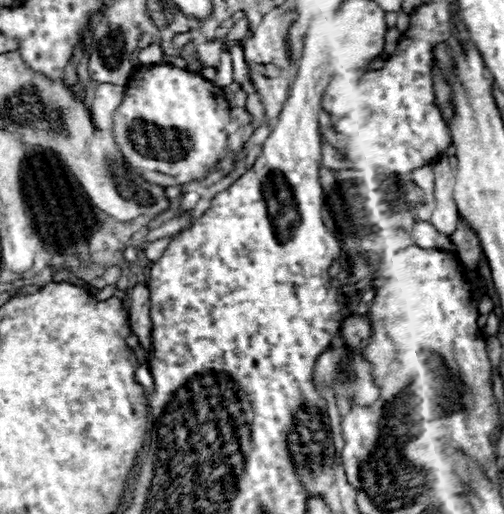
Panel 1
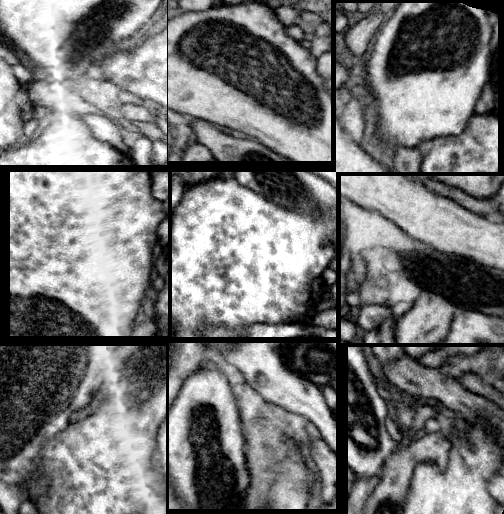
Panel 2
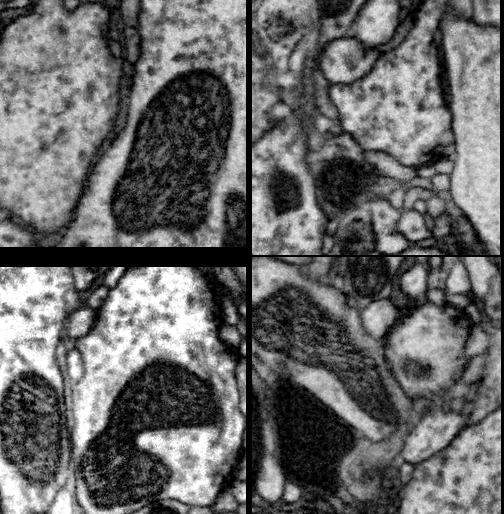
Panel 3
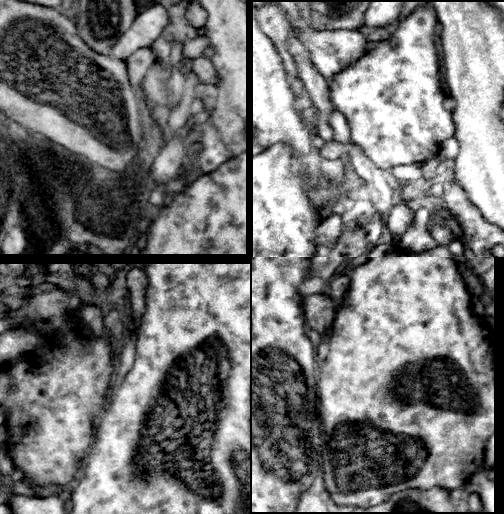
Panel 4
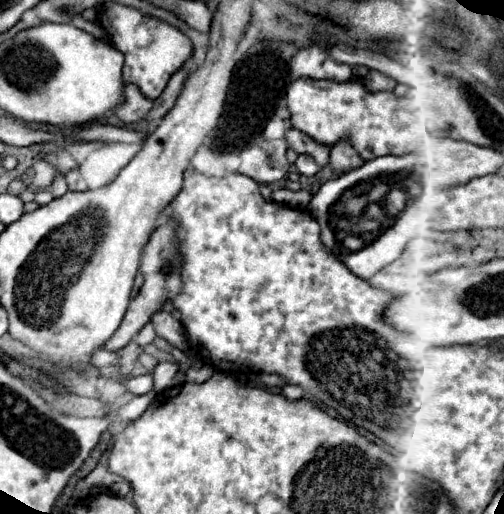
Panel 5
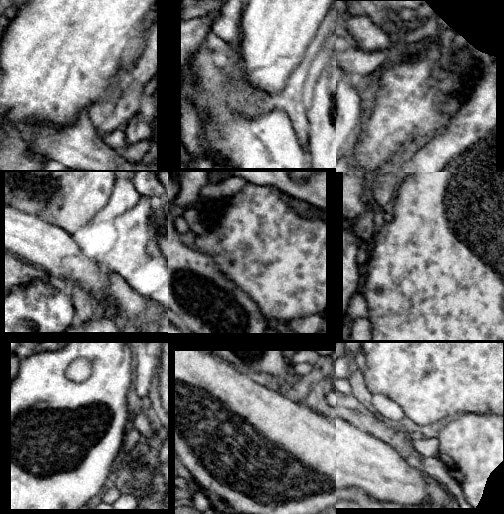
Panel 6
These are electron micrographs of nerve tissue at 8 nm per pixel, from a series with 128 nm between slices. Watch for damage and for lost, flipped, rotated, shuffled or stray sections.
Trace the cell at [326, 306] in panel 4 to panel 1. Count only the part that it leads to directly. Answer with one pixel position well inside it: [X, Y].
[357, 330]

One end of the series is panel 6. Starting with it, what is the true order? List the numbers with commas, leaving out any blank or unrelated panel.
6, 2, 5, 1, 3, 4

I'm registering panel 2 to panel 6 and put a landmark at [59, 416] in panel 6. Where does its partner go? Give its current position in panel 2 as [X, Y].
[428, 69]

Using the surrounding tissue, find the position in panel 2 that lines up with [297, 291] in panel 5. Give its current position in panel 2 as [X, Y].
[235, 298]

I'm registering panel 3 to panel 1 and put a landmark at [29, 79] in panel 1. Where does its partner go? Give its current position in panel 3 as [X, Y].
[288, 293]

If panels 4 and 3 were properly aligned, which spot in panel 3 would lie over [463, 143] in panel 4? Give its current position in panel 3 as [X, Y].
[462, 149]

